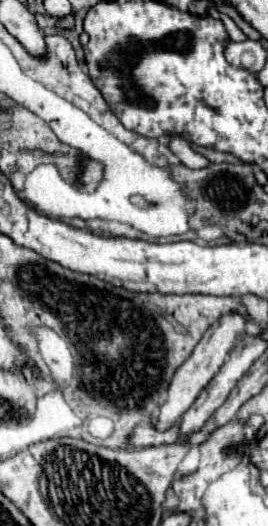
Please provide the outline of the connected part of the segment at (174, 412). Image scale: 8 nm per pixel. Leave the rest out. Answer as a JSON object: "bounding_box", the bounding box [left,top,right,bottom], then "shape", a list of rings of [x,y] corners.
{"bounding_box":[154,314,246,430],"shape":[[[226,314],[222,316],[212,328],[208,328],[208,332],[204,334],[204,338],[200,340],[200,344],[194,348],[192,356],[176,370],[176,374],[172,376],[172,382],[168,386],[168,398],[166,402],[160,406],[160,416],[154,422],[156,430],[168,430],[170,426],[178,424],[178,420],[182,418],[182,414],[194,404],[194,400],[198,398],[198,394],[202,392],[202,388],[216,376],[216,372],[222,368],[226,354],[232,350],[238,332],[242,332],[246,326],[246,320],[240,314]]]}

